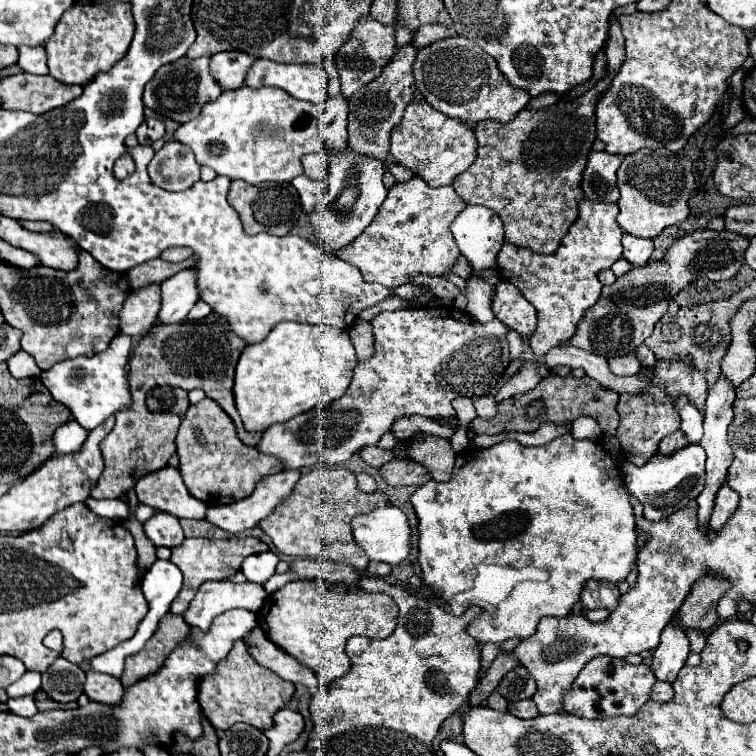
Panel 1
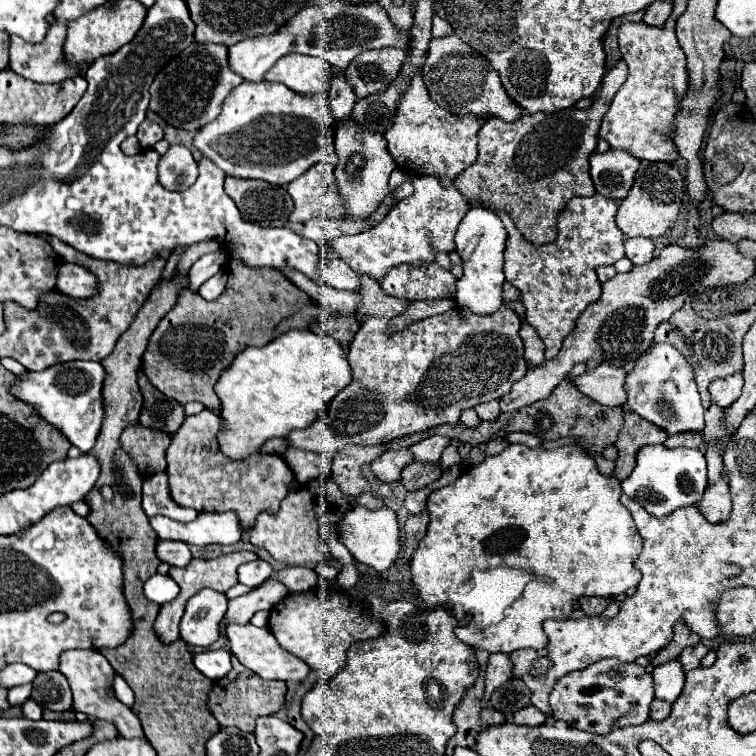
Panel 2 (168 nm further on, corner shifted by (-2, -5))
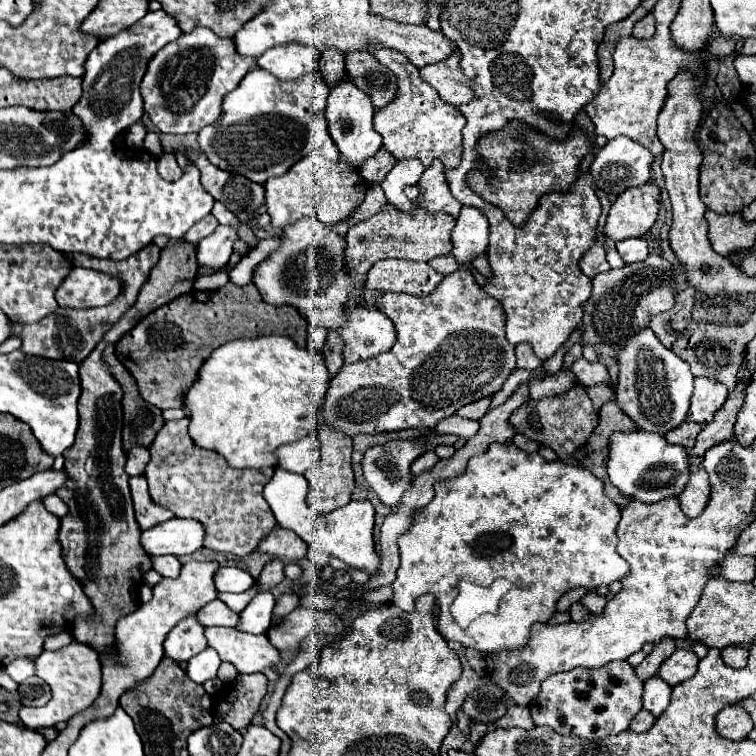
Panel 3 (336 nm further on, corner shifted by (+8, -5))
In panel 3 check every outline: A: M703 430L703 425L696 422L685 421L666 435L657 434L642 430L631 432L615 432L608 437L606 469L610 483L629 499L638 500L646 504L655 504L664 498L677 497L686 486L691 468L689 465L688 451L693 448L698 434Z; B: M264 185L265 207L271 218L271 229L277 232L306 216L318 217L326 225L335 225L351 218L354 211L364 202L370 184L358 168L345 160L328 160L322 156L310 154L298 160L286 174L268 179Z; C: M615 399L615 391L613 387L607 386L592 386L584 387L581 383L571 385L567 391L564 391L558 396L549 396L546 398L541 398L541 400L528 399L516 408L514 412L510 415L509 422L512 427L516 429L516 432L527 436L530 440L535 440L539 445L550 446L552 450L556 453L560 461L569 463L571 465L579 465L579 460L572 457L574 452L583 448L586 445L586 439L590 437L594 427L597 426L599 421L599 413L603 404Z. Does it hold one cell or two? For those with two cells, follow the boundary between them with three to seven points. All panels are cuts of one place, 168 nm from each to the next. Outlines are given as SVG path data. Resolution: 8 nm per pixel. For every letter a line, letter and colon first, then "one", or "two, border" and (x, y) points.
A: two, border (665, 435), (664, 437), (670, 443), (679, 444), (687, 451)
B: one
C: two, border (586, 387), (588, 397), (597, 412)

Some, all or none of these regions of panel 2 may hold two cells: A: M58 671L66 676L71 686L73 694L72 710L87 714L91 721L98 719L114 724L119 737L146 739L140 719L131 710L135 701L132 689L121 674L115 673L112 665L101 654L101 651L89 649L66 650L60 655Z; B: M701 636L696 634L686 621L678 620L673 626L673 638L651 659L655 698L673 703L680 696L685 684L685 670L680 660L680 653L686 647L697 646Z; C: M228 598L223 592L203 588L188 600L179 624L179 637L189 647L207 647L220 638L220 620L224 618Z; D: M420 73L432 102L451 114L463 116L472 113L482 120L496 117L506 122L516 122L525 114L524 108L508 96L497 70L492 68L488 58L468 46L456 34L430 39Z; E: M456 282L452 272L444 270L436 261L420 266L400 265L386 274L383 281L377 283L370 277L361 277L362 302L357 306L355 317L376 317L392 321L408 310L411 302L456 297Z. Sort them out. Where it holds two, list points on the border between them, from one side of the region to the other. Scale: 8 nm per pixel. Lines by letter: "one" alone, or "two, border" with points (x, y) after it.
A: two, border (115, 673), (112, 678), (113, 691), (121, 701), (130, 707)
B: two, border (676, 659), (669, 659), (662, 664), (652, 667)
C: one
D: one
E: two, border (380, 283), (379, 286), (386, 293), (411, 301)

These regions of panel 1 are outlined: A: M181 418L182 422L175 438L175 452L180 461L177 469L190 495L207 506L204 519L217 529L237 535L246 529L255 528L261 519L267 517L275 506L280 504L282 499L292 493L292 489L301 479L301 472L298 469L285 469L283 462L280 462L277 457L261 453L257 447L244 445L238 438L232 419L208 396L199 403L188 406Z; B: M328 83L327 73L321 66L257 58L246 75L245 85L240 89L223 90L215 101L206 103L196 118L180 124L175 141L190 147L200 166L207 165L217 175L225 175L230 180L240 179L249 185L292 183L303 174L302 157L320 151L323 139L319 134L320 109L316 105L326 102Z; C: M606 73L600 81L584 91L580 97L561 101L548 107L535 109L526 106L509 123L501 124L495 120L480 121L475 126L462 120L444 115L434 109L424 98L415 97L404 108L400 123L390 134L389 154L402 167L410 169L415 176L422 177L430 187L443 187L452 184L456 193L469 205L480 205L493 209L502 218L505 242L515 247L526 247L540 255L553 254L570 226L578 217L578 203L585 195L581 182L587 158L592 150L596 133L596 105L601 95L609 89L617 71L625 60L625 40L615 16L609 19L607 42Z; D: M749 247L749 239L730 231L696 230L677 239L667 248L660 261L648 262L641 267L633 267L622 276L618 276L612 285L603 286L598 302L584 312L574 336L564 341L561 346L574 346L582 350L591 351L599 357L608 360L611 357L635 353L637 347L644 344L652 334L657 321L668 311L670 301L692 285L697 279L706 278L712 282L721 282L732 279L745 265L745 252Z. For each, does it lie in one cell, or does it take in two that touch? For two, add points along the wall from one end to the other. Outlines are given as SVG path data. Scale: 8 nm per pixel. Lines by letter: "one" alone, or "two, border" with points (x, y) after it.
A: two, border (285, 469), (264, 476), (249, 494), (234, 502), (207, 506)
B: two, border (245, 85), (250, 87), (268, 85), (282, 88), (291, 96), (309, 101), (315, 105)
C: two, border (473, 126), (472, 130), (476, 140), (474, 160), (450, 183)
D: one

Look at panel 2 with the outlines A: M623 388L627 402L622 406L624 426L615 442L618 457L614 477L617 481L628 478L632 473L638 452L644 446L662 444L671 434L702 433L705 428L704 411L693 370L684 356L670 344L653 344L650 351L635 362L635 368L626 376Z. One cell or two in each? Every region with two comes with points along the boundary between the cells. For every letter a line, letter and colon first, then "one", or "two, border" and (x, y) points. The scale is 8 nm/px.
A: two, border (625, 405), (644, 418), (660, 425), (669, 434)

